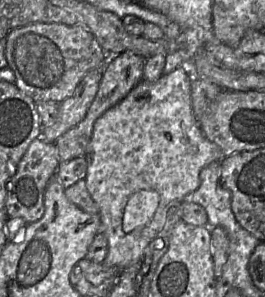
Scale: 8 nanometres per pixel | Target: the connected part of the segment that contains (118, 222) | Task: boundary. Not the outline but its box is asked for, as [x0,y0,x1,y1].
[85,64,224,270]

